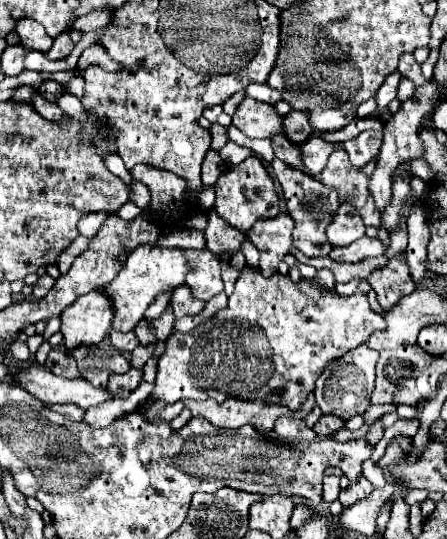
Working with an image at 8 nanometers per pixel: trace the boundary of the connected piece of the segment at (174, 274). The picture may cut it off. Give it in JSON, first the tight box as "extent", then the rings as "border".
{"extent":[99,245,189,333],"border":[[[139,245],[137,249],[133,249],[119,275],[111,283],[99,287],[113,303],[113,329],[123,333],[133,331],[133,327],[141,321],[147,305],[155,301],[155,295],[165,291],[171,293],[183,283],[187,271],[189,267],[181,249],[163,249],[157,245]]]}

